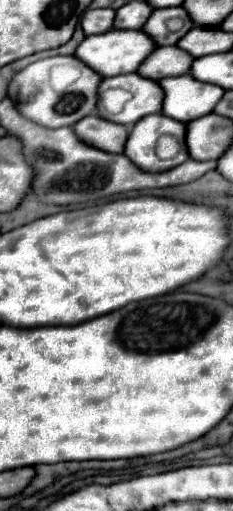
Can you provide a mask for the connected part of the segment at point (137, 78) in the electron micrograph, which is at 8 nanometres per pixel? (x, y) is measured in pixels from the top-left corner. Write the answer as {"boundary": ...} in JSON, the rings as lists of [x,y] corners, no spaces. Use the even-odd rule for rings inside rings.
{"boundary":[[[128,73],[128,75],[118,75],[118,77],[110,77],[110,79],[104,79],[102,81],[102,89],[112,89],[112,87],[120,87],[120,89],[130,91],[132,93],[132,99],[124,105],[124,109],[118,115],[108,113],[100,105],[98,107],[100,117],[104,117],[108,121],[114,121],[114,123],[122,123],[126,127],[132,127],[142,117],[162,111],[164,89],[160,87],[158,81],[144,79],[138,73]]]}

